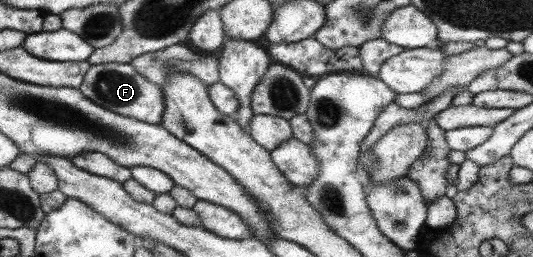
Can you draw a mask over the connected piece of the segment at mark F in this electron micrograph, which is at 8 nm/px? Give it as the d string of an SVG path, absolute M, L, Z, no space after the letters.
M112 62L91 65L86 70L78 90L92 103L104 109L112 110L124 117L136 118L136 120L144 121L147 124L159 124L162 111L164 111L164 100L162 100L160 87L144 79L127 63Z

